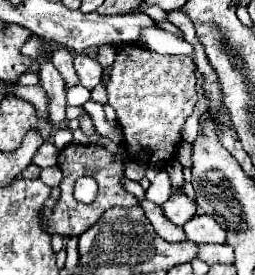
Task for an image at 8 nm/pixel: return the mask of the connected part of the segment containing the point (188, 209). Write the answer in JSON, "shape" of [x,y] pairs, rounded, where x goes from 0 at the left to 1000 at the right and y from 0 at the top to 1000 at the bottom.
{"shape":[[[690,695],[643,745],[635,745],[635,767],[643,782],[682,811],[682,818],[722,818],[761,775],[769,775],[769,753],[753,738],[753,724],[737,724],[729,702],[714,695]]]}

